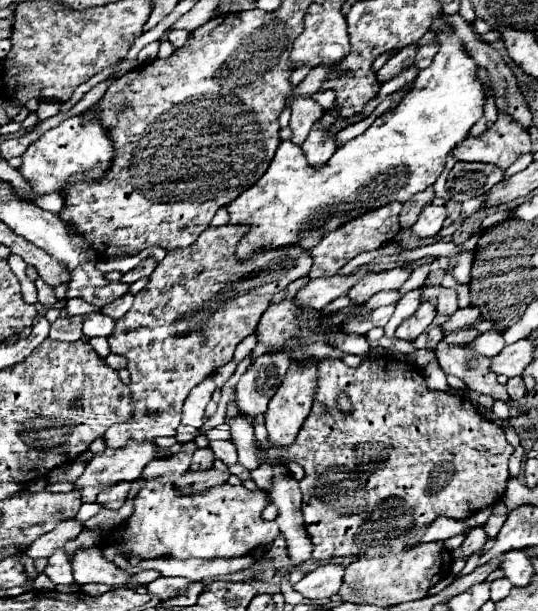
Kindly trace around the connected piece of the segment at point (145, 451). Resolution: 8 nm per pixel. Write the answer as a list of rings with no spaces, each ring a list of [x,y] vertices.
[[[129,442],[121,450],[107,448],[87,464],[83,476],[73,484],[75,490],[81,492],[83,502],[95,502],[97,494],[105,488],[111,488],[119,482],[133,482],[141,476],[141,470],[155,458],[159,448],[151,442],[137,444]]]

